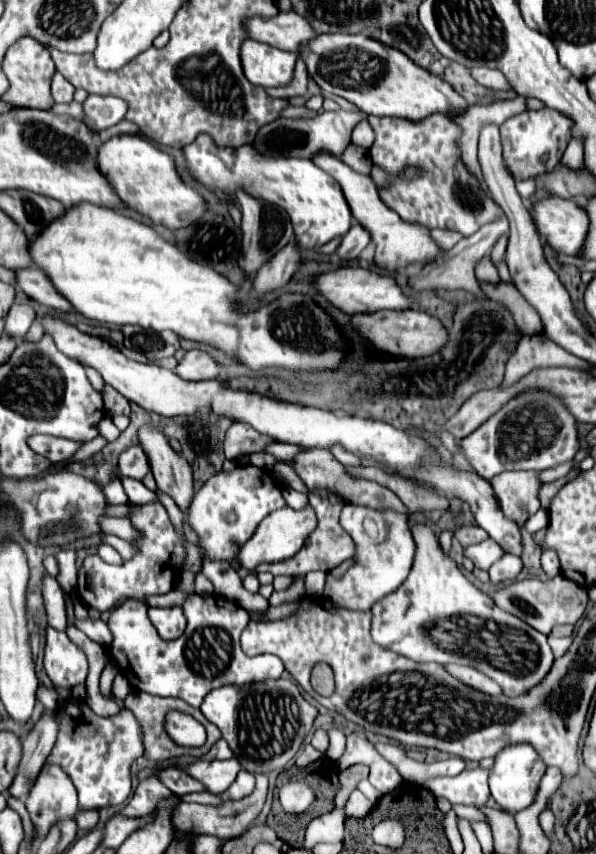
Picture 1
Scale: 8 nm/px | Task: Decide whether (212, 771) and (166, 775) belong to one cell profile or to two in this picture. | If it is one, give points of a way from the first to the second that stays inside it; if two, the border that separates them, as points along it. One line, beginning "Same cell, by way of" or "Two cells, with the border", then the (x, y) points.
Two cells, with the border (180, 767), (192, 777), (203, 782), (204, 787), (207, 787), (207, 791)

